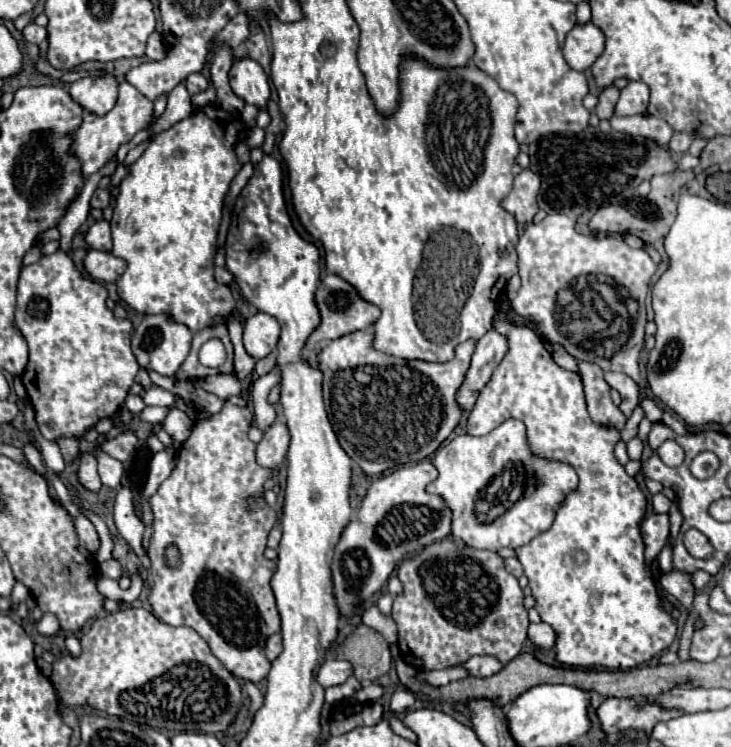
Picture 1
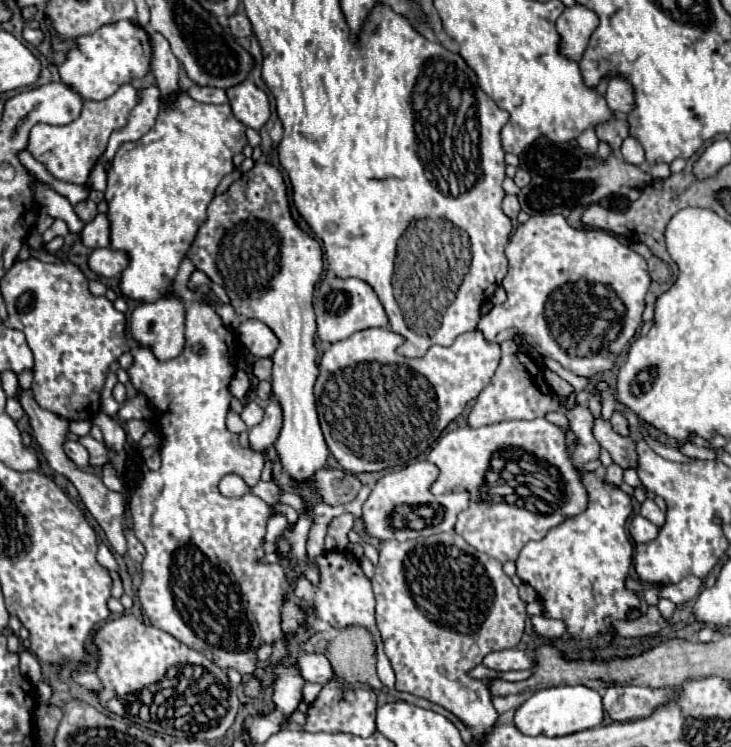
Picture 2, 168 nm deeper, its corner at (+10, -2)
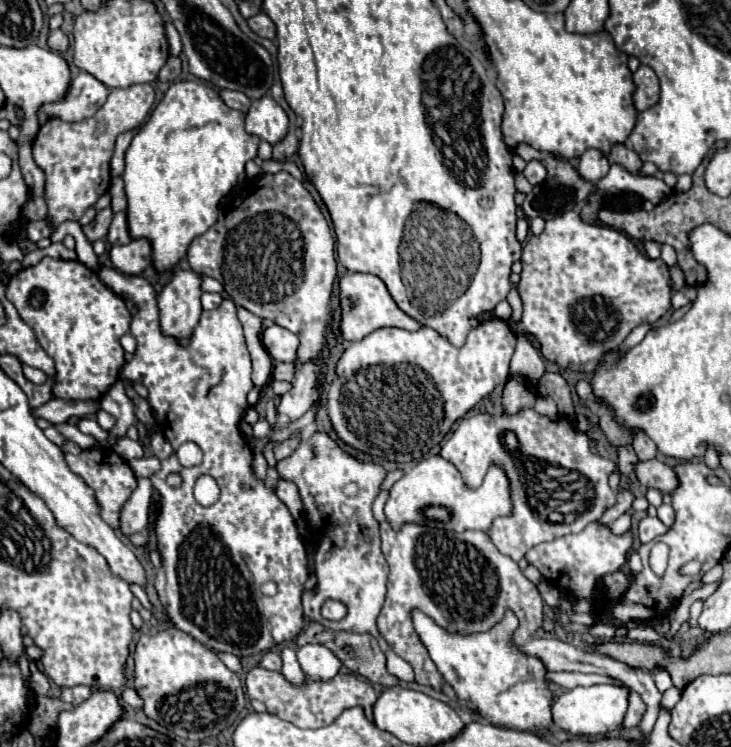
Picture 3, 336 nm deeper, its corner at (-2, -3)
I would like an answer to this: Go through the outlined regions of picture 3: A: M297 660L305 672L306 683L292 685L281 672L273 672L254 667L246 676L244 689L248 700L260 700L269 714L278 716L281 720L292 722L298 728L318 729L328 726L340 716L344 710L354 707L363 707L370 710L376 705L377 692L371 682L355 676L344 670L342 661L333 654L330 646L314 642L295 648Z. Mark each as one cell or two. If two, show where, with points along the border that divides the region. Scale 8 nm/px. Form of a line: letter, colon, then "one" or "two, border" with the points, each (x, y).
A: two, border (342, 671), (325, 681), (315, 680), (309, 676), (306, 677)

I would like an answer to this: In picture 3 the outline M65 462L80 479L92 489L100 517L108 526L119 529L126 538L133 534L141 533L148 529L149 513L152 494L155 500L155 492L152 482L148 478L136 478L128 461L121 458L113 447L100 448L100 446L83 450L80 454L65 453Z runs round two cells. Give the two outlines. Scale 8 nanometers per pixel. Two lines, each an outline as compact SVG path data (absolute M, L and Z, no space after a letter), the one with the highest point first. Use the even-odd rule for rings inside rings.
M100 446L83 450L80 454L65 453L65 462L80 479L92 489L96 504L100 512L100 517L108 526L119 529L119 513L128 497L137 486L137 478L128 461L121 458L113 447L100 448Z
M138 477L135 490L121 507L119 513L119 531L126 538L129 539L133 534L148 529L149 513L153 512L153 508L150 508L152 494L155 500L152 482L146 477Z

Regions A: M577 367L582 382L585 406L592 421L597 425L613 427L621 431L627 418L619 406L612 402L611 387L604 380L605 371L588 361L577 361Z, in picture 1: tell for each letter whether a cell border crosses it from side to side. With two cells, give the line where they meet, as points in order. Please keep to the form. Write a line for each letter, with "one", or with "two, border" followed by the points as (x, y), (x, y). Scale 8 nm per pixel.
A: one

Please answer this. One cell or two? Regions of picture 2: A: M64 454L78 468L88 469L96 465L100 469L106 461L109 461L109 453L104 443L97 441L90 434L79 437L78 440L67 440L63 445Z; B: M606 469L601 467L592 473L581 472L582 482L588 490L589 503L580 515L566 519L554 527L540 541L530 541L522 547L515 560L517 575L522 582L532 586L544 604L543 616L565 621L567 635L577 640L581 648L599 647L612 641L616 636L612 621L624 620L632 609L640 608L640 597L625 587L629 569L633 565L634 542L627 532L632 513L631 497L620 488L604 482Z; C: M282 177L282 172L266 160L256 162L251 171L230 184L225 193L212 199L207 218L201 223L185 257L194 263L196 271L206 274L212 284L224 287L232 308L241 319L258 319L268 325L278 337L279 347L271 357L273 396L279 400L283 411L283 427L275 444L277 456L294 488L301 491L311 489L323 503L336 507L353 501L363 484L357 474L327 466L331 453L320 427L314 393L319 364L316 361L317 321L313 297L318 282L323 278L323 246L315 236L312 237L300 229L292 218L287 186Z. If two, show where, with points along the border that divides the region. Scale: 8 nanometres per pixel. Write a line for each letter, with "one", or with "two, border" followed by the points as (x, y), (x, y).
A: two, border (76, 440), (87, 451), (89, 466)
B: one
C: two, border (327, 466), (321, 466), (307, 480), (295, 481), (293, 483)

